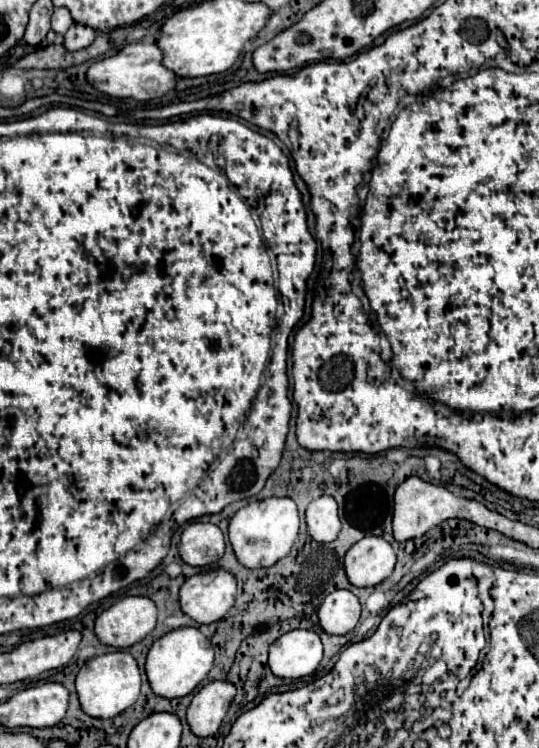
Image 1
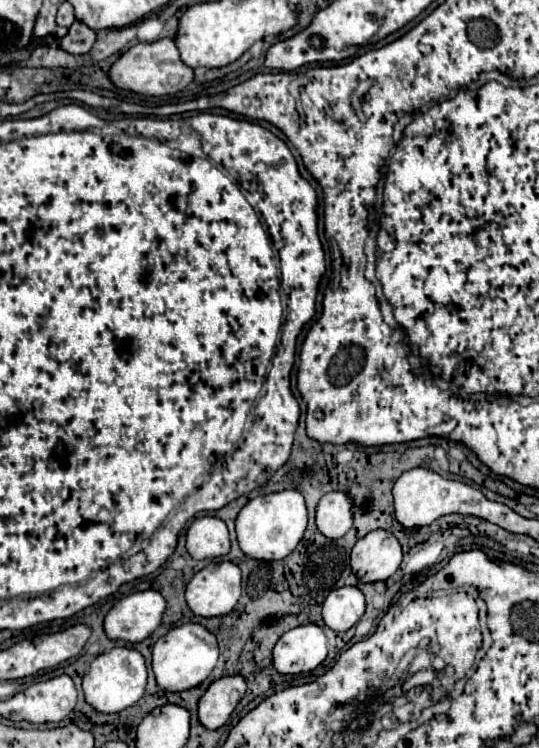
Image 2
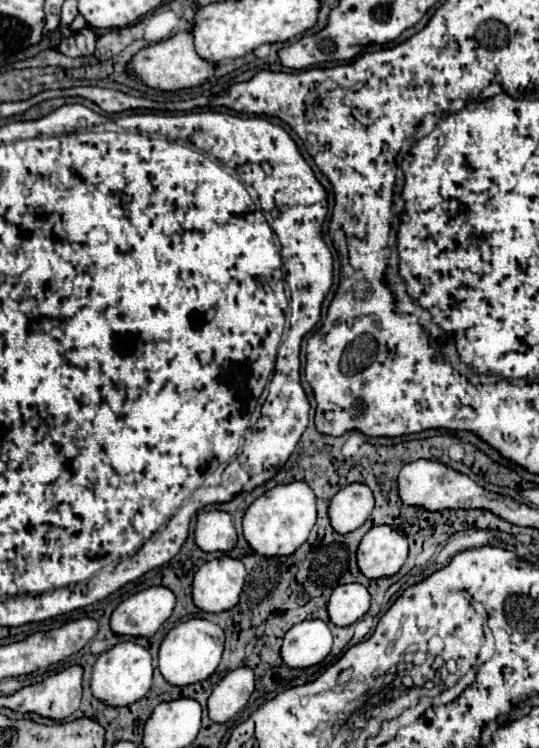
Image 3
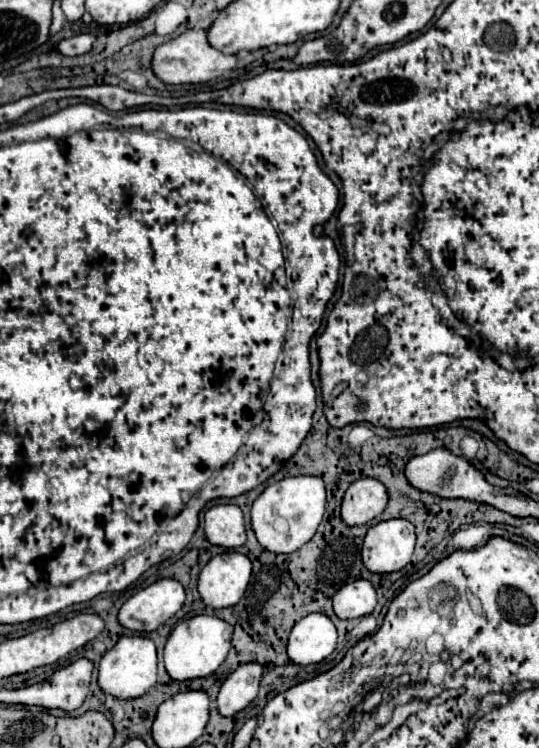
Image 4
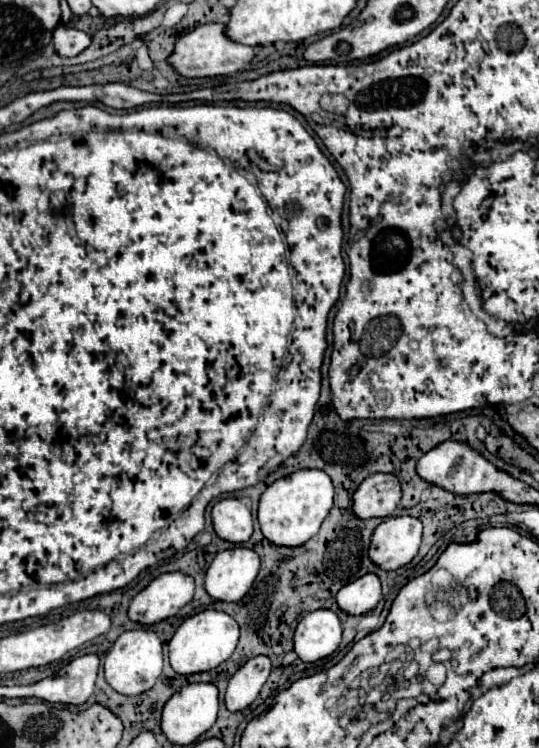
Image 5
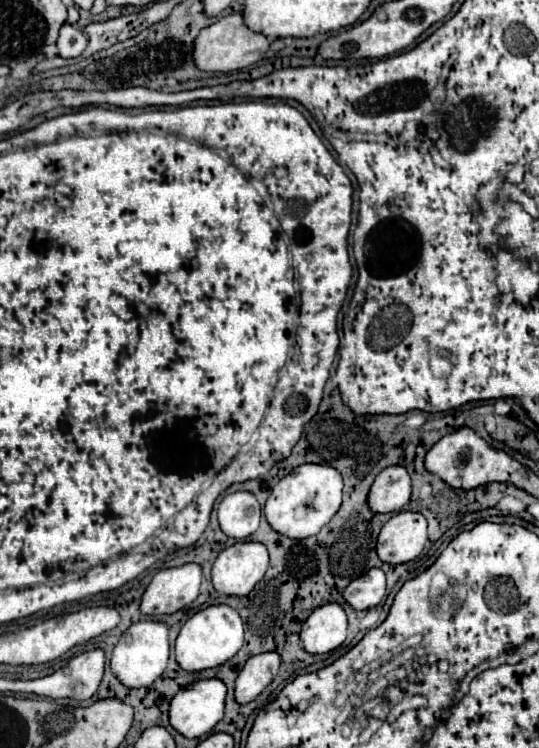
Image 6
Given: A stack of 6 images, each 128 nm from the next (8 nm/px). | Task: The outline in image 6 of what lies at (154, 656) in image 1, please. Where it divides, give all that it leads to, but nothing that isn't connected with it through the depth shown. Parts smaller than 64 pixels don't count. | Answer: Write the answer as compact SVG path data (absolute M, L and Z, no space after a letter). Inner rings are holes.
M216 604L196 612L192 618L184 622L176 638L174 650L176 650L176 660L184 670L198 672L220 666L226 660L230 660L242 648L242 642L244 642L244 622L240 614L226 604Z

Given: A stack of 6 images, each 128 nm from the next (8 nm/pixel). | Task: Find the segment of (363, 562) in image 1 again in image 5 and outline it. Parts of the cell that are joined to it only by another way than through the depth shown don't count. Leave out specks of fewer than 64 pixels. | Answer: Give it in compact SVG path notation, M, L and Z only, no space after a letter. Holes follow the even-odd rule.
M396 516L384 520L372 536L370 558L382 570L398 570L406 566L420 550L422 522L412 516Z

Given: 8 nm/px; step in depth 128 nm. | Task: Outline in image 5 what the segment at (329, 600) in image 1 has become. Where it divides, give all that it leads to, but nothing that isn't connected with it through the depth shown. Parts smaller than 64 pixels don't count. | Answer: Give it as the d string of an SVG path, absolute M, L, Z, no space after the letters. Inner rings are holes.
M364 574L362 578L340 588L340 592L336 596L340 610L344 610L346 614L352 614L352 616L374 610L380 598L382 598L382 586L380 586L380 580L376 574Z

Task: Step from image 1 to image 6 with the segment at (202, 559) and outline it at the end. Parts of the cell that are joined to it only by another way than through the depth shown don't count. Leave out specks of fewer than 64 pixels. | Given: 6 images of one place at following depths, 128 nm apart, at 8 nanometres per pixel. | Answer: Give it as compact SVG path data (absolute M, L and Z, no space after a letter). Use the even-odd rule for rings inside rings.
M234 492L224 496L218 506L218 522L226 536L244 540L260 524L260 504L252 492Z

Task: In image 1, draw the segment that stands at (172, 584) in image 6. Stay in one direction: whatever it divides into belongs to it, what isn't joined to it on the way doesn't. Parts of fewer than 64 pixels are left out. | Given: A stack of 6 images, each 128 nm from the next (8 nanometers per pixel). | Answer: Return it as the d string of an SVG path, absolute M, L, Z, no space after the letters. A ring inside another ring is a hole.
M126 596L98 616L96 636L102 644L128 648L154 630L156 614L156 604L150 598Z

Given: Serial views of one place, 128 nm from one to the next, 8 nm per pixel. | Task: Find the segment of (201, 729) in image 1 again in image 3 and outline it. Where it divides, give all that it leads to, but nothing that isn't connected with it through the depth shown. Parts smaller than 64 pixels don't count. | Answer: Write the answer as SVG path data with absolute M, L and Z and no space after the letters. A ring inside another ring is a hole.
M236 668L228 672L214 688L208 700L208 714L214 722L226 722L238 714L254 692L254 670Z

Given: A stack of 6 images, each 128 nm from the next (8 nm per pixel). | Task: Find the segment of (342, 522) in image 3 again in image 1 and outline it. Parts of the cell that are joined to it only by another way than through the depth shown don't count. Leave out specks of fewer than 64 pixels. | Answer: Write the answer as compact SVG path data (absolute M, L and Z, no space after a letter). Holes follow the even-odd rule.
M320 496L310 502L306 510L308 532L316 542L332 542L336 540L342 524L338 516L338 504L332 496Z

